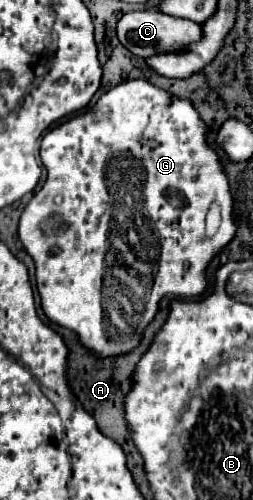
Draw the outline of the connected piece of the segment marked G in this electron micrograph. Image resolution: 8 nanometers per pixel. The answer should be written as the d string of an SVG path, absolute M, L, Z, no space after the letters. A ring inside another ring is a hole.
M135 79L135 81L125 81L125 83L109 89L107 93L103 93L99 97L99 101L93 107L89 107L87 111L81 111L81 113L73 115L71 119L59 123L57 127L51 129L51 133L47 133L43 137L41 161L47 167L47 181L41 187L41 191L35 193L35 197L25 205L21 219L19 219L17 235L19 235L25 251L35 261L37 289L41 295L43 313L47 315L47 319L51 323L57 323L61 327L71 329L73 333L77 333L81 345L85 349L89 349L97 359L107 359L107 357L117 359L117 357L125 355L129 349L139 347L141 335L143 335L145 327L149 325L149 321L153 319L153 315L157 313L159 301L163 297L187 299L187 297L197 297L197 295L205 293L205 289L207 289L205 269L207 269L209 261L215 257L215 253L219 253L225 245L231 243L231 237L235 237L237 225L233 219L233 195L229 191L229 179L227 179L227 173L223 171L221 157L217 155L217 151L207 141L207 133L209 133L209 125L203 123L203 119L199 117L197 109L193 107L193 103L189 99L179 99L179 97L151 85L149 81ZM213 201L217 201L221 205L221 217L223 219L221 219L219 231L213 237L207 237L205 235L205 215L207 215L209 205ZM131 213L133 213L133 217L143 217L143 219L147 217L147 221L131 221ZM45 215L59 215L59 219L65 221L69 227L61 235L45 235L41 231Z

